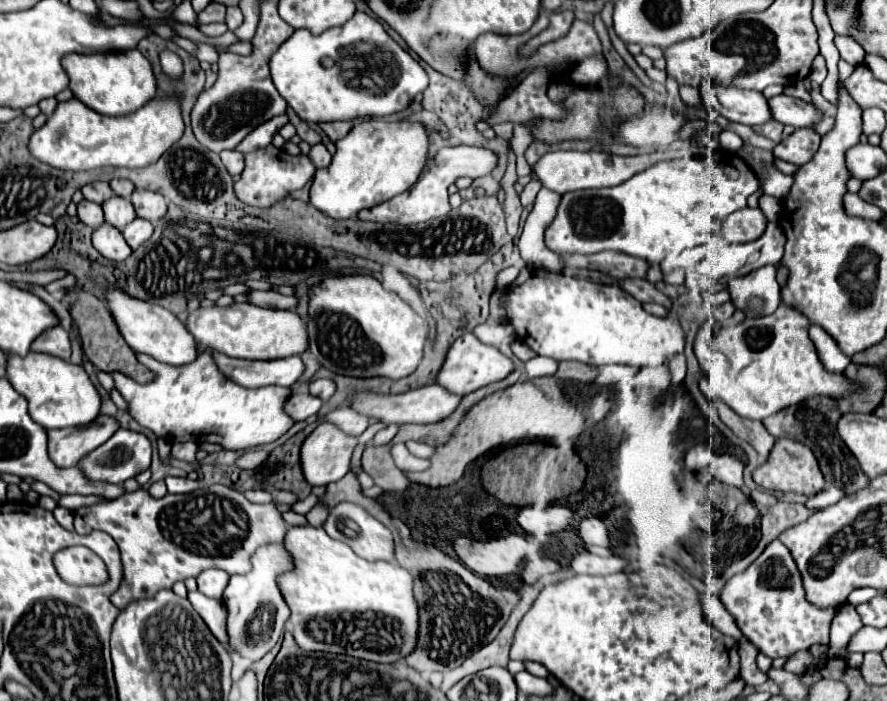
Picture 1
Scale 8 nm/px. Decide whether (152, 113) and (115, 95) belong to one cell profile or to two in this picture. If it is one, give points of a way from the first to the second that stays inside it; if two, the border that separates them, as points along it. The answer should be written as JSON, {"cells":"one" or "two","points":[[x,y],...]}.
{"cells":"two","points":[[80,101],[99,114],[121,118],[127,114],[133,114],[134,111],[141,110],[145,104],[148,104],[158,95]]}

